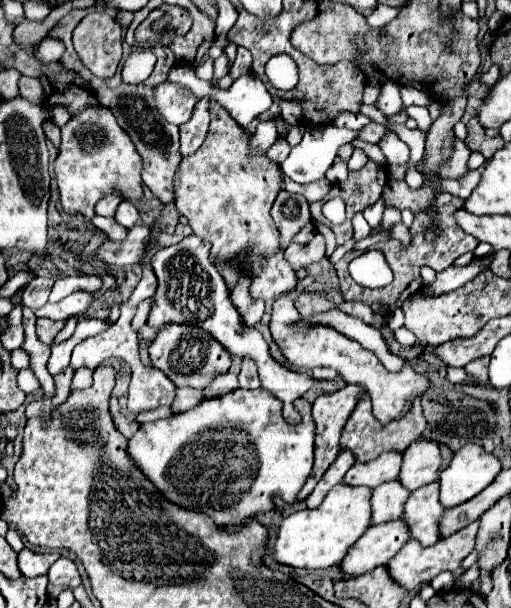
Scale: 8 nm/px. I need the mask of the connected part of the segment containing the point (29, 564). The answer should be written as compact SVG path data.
M23 548L19 552L19 570L21 570L23 576L29 576L29 578L33 578L33 576L45 576L47 570L49 570L49 566L53 562L57 562L59 556L61 554L57 554L57 552L53 552L53 554L35 554L35 552Z

